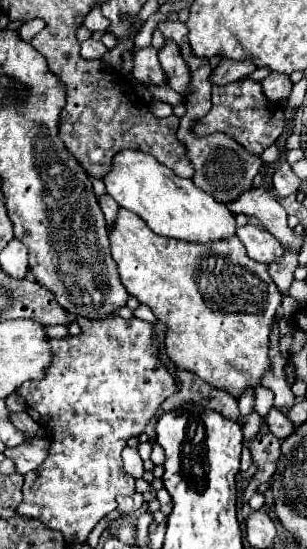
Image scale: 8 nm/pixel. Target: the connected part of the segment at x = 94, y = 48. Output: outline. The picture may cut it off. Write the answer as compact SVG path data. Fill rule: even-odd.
M89 38L81 44L81 58L85 58L85 60L101 60L105 52L107 52L107 48L103 46L101 40Z

